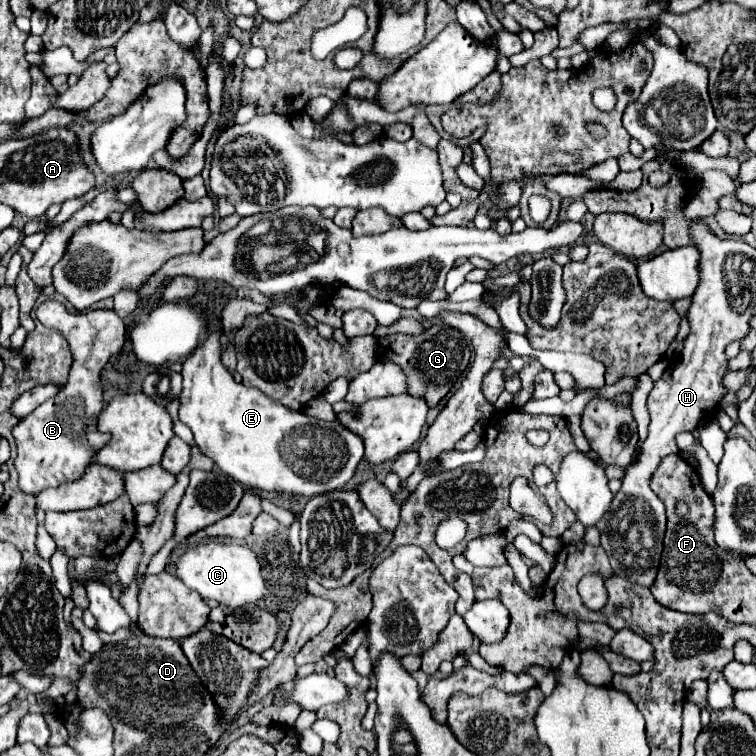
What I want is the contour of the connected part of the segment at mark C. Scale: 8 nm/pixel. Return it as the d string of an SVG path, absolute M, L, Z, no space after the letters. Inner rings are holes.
M202 542L182 554L176 566L176 576L184 580L188 588L196 590L202 598L214 598L230 610L244 610L248 606L260 604L266 598L262 566L250 548L240 544Z

